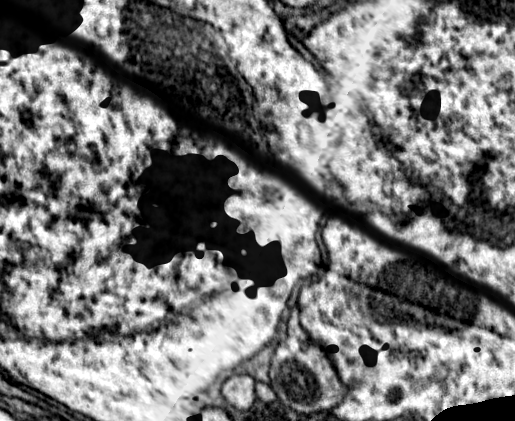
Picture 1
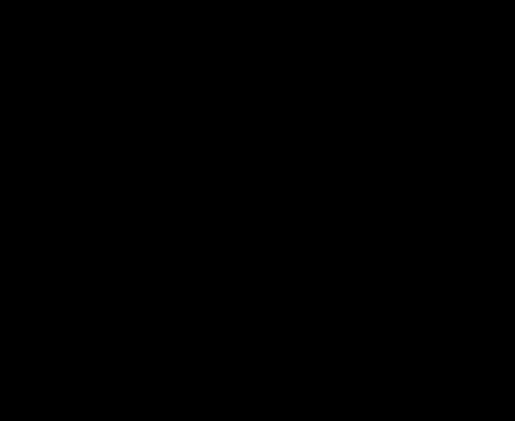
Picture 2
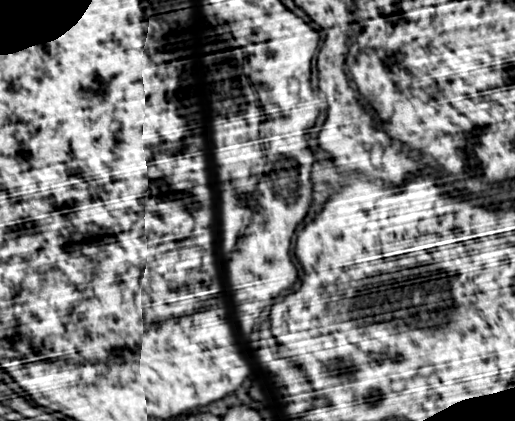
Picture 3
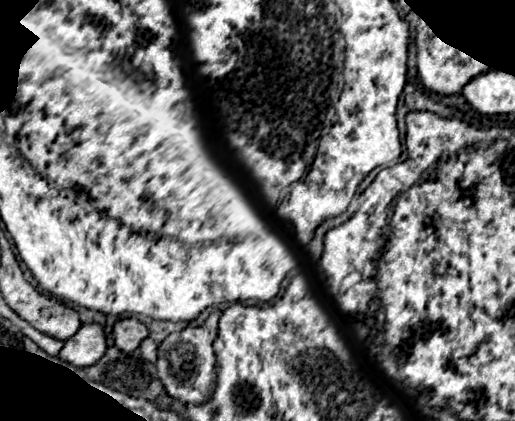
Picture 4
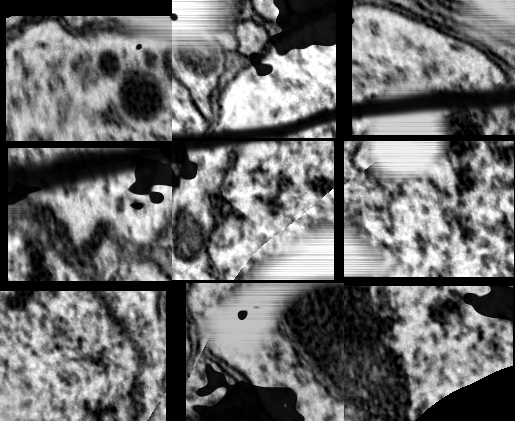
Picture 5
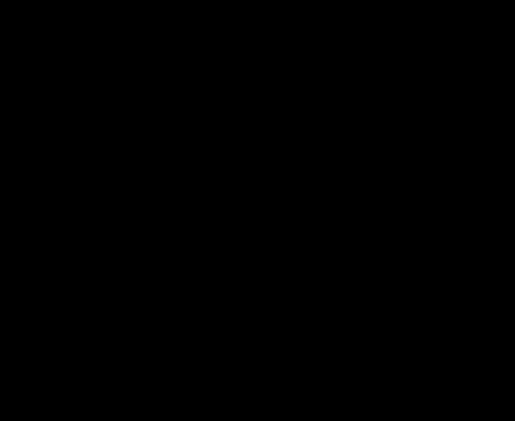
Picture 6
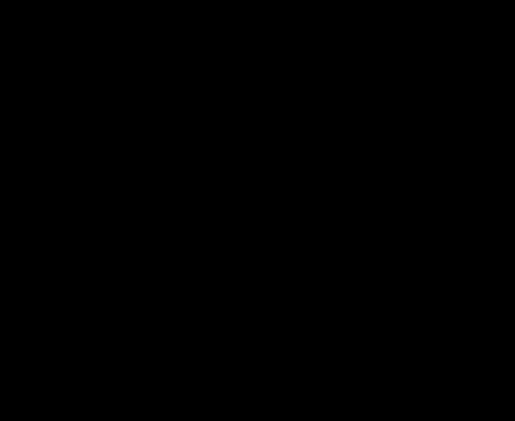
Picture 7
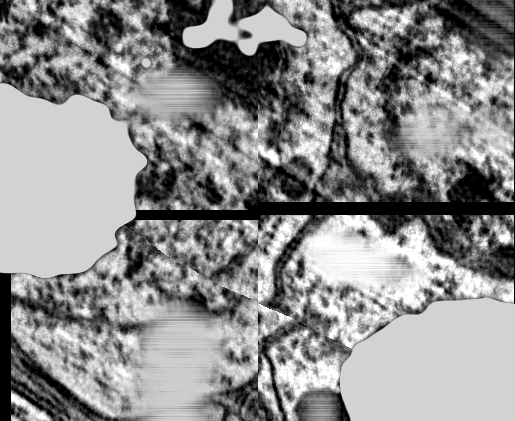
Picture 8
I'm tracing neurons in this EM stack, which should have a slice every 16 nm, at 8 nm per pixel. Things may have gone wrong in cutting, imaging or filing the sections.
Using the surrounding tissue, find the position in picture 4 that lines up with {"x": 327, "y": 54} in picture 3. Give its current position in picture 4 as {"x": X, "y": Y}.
{"x": 392, "y": 174}

